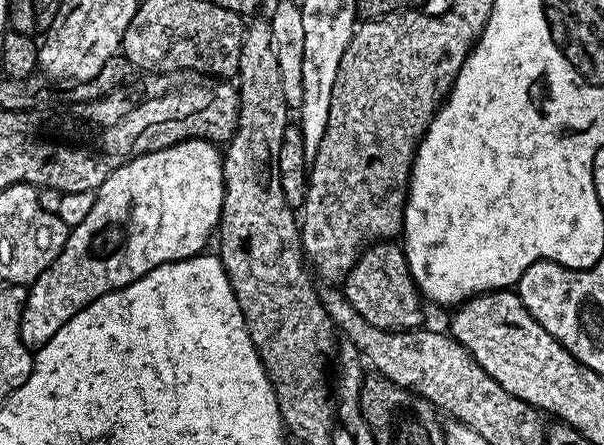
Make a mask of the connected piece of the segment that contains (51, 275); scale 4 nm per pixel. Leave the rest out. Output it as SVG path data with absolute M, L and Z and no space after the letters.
M189 138L163 150L142 154L116 168L116 172L98 186L92 212L71 229L60 256L56 256L47 270L30 283L20 324L22 343L31 348L43 346L68 324L68 320L72 320L72 316L76 316L76 312L100 296L140 280L140 276L165 262L179 262L203 253L207 249L206 241L215 237L222 220L226 187L223 157L223 151L215 143L205 138Z

